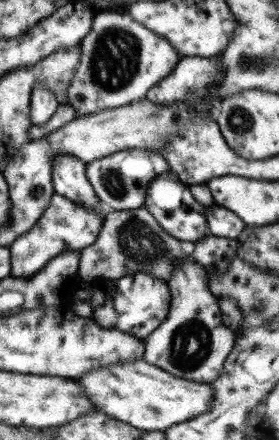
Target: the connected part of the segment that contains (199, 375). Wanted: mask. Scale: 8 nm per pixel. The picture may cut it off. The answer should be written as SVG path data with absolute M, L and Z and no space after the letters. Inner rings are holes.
M190 257L172 266L167 286L169 310L164 321L144 339L142 360L163 369L174 377L199 384L210 384L221 372L226 356L232 350L235 333L222 324L217 299L207 286L208 276L202 266Z

